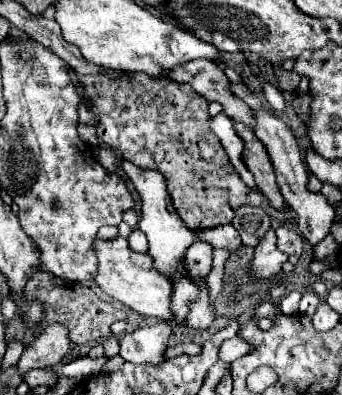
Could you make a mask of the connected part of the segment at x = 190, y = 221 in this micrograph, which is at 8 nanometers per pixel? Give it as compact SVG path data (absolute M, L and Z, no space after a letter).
M141 72L123 78L79 76L79 80L99 116L97 136L101 142L139 168L159 170L165 176L173 206L189 230L231 222L233 210L243 204L273 210L267 198L251 190L233 170L221 142L209 128L207 100L189 84L175 84Z

